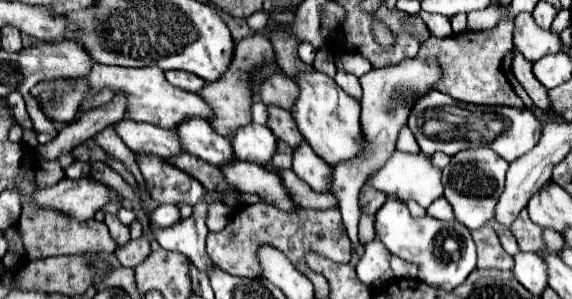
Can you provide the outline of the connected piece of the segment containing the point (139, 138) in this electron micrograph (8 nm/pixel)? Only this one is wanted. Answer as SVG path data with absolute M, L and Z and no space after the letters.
M121 119L113 123L113 127L133 153L153 153L161 159L181 153L179 137L173 129L161 129L151 123L137 123L131 119Z

